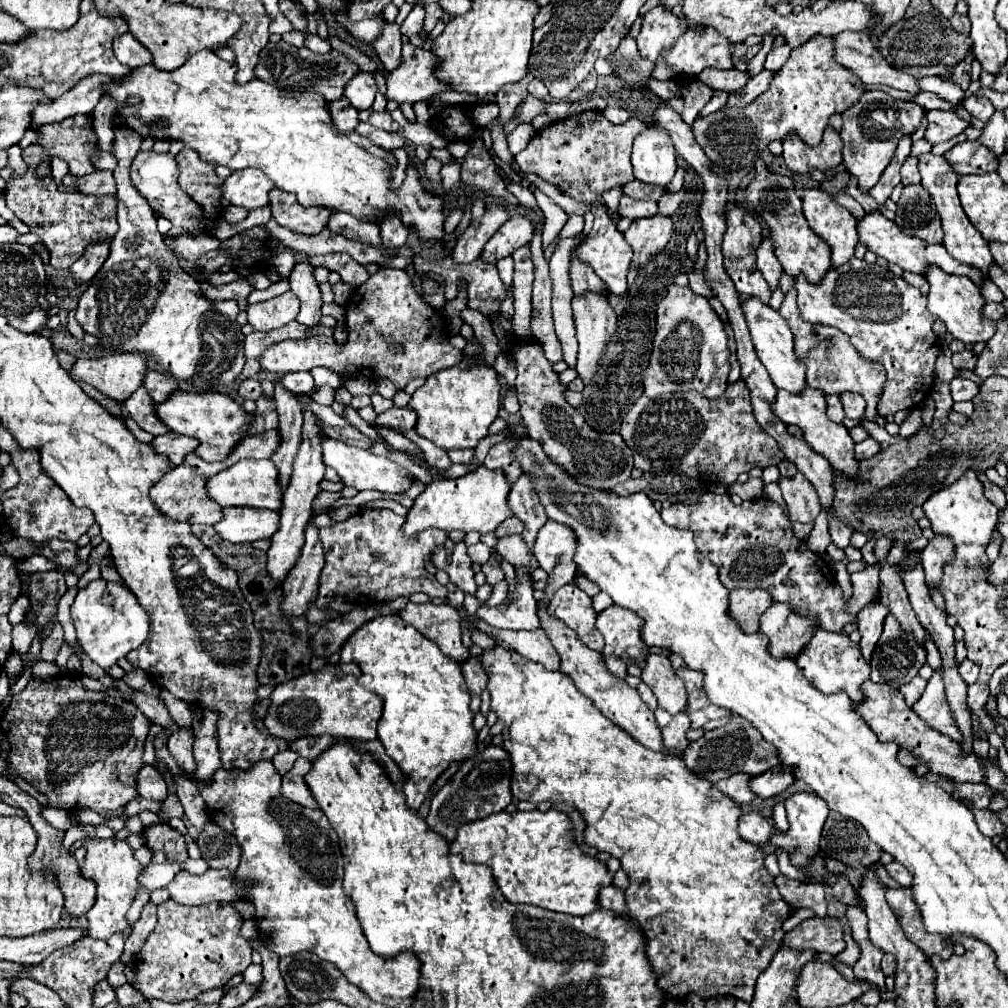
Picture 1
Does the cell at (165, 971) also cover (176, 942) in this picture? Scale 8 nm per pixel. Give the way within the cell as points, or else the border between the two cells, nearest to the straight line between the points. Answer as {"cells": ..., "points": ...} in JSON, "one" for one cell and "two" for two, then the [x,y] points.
{"cells":"one","points":[[170,959]]}

